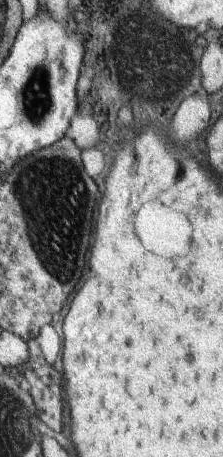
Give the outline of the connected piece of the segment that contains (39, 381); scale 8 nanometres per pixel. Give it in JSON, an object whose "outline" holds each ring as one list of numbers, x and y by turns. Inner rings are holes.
{"outline":[[36,339,28,342,31,358,22,368,26,380,31,384,29,390,39,419,54,432,62,430,62,372,49,365,40,352]]}

